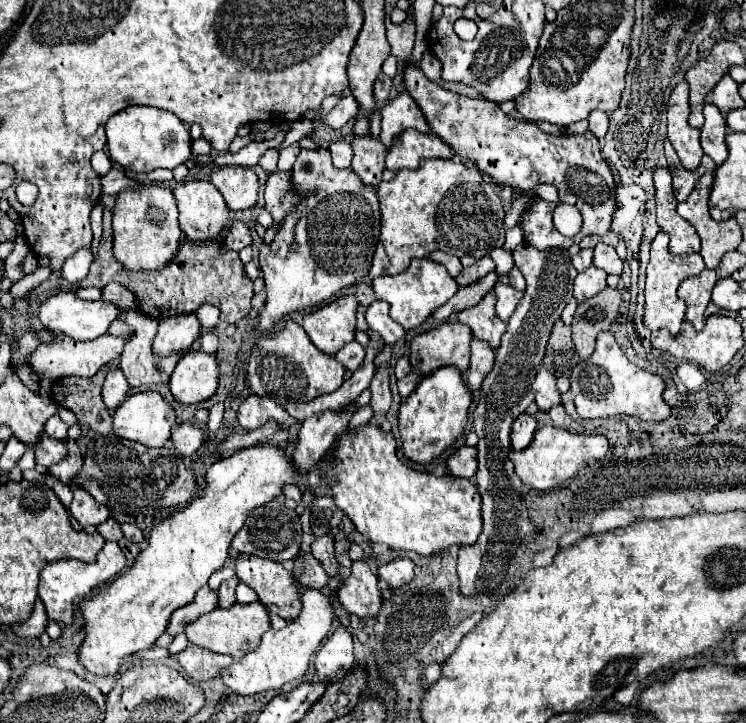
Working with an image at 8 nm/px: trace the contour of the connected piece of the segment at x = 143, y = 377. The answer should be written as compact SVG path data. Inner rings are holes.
M130 310L124 316L124 322L128 322L130 326L138 326L138 334L134 334L124 344L124 352L120 354L120 370L124 372L130 386L168 382L182 354L174 354L168 358L152 356L150 344L156 334L156 320Z

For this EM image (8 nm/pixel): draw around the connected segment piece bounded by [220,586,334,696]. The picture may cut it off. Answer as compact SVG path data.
M312 586L304 588L300 598L302 598L304 608L302 608L298 618L294 618L282 630L272 630L270 628L262 636L262 642L260 642L260 646L256 646L256 650L248 652L244 658L236 660L230 668L226 668L220 674L224 684L234 694L252 696L252 694L258 694L258 692L264 692L264 690L278 690L284 684L304 676L304 672L308 668L308 662L310 662L310 656L318 650L318 646L322 644L322 640L326 638L326 634L330 630L334 612L332 612L330 598L326 594L322 594L318 588L312 588Z

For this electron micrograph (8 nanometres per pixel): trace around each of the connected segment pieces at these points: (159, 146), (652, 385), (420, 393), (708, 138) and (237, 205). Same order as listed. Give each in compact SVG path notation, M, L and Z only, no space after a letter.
M128 106L116 112L106 124L108 156L112 162L134 172L152 172L156 168L174 170L178 164L190 160L190 132L172 112L152 106Z
M610 332L598 334L594 354L574 366L570 384L580 418L608 418L626 414L644 422L662 422L670 416L670 406L662 398L662 392L666 388L664 380L628 362Z
M444 366L424 376L422 382L416 386L416 390L400 404L398 410L398 428L404 456L418 464L428 464L440 458L464 432L470 404L472 396L458 368Z
M712 104L704 106L704 118L706 118L706 122L700 128L702 130L702 148L704 148L704 154L710 156L720 166L728 156L726 142L724 142L724 138L726 138L726 118Z
M222 166L210 176L232 212L248 210L258 202L258 178L244 166Z

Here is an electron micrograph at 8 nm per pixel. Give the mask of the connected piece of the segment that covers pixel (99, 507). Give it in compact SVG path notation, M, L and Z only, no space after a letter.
M82 488L74 490L74 500L72 500L70 512L84 528L98 526L104 520L108 520L108 516L110 516L108 508L104 508L104 504L98 504L96 500L92 500L92 496L88 496L88 492L84 492Z

